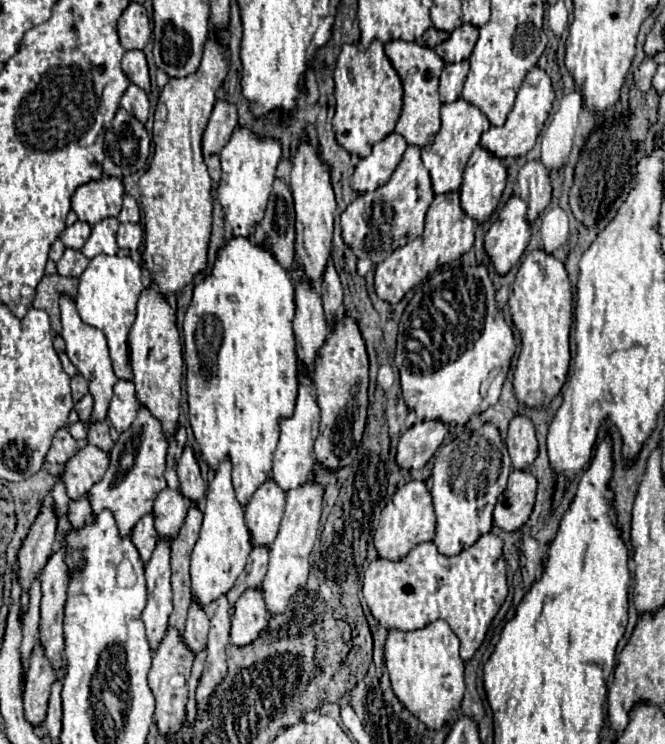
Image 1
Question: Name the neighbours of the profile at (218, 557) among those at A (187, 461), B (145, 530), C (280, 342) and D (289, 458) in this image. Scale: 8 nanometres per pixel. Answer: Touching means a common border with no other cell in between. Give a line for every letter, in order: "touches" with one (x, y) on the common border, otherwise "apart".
A: touches (205, 494)
B: apart
C: touches (230, 479)
D: apart

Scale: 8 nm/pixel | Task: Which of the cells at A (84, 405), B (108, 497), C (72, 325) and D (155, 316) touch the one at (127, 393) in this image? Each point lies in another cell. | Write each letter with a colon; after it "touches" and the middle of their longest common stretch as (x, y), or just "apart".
A: apart
B: touches (131, 422)
C: touches (111, 399)
D: touches (135, 393)

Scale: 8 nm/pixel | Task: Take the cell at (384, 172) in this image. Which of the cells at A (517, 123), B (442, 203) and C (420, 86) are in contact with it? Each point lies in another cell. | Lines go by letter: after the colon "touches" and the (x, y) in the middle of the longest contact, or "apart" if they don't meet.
A: apart
B: apart
C: touches (402, 136)

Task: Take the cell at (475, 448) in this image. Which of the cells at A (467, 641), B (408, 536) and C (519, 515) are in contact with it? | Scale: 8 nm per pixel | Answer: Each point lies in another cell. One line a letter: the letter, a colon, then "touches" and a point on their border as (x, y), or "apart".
A: touches (461, 550)
B: touches (433, 509)
C: touches (500, 495)

